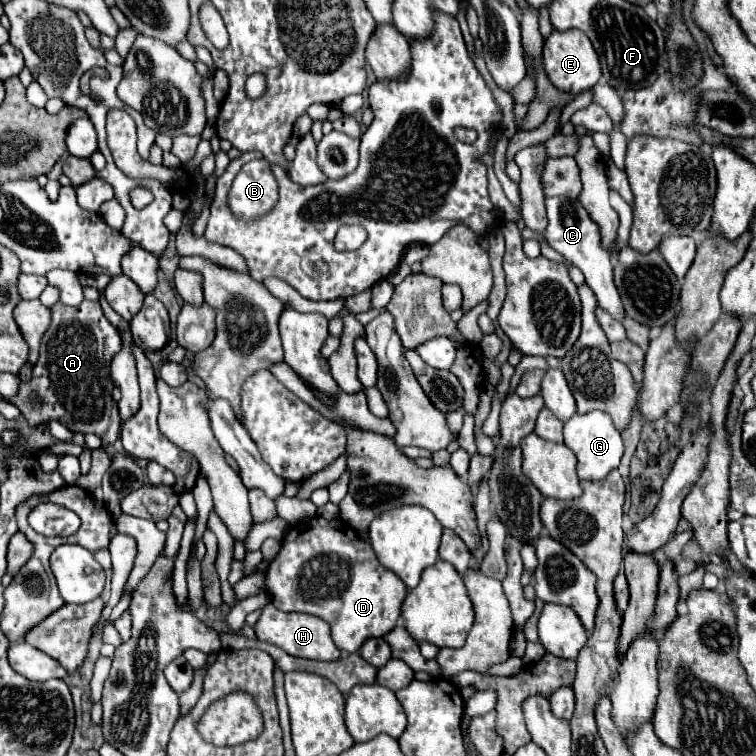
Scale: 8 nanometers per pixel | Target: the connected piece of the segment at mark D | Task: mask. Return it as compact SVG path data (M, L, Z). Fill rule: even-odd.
M318 515L288 529L278 555L272 559L266 571L266 591L268 595L272 595L272 603L280 611L322 617L330 625L332 641L342 653L356 653L366 639L386 635L396 625L400 617L400 605L406 597L406 585L392 571L384 569L378 563L366 539L362 539L344 521L328 521Z

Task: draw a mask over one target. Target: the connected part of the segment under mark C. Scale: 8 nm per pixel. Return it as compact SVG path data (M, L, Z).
M548 197L546 201L546 211L548 211L548 225L544 229L546 241L550 243L552 249L556 249L566 263L578 267L590 289L594 291L598 305L612 315L616 321L624 321L624 309L620 295L616 291L616 285L612 281L612 261L610 255L600 247L600 233L596 223L588 217L584 207L580 205L578 199L568 199L568 197Z

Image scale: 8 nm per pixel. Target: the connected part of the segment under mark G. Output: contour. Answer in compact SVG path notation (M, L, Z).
M592 411L586 415L574 413L572 419L568 423L564 423L564 445L568 449L572 449L572 453L578 459L578 477L596 481L596 479L604 479L612 469L616 469L620 465L620 459L624 455L624 443L620 433L616 431L616 427L612 425L612 419L608 417L608 413L602 411Z

